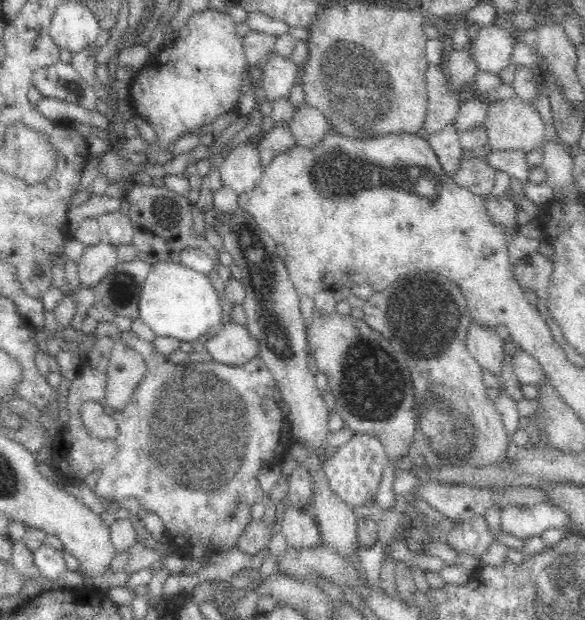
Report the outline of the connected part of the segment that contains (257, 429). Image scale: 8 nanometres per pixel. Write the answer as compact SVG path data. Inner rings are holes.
M132 331L124 333L123 340L132 350L141 354L147 368L131 402L122 411L113 411L105 403L105 385L108 382L106 376L113 343L110 338L96 338L91 352L83 361L81 370L68 392L70 424L62 432L62 436L70 438L70 446L64 446L60 454L51 454L52 464L55 464L52 466L57 470L65 468L64 458L66 458L66 462L72 468L72 462L76 460L76 456L88 456L88 460L92 462L74 462L76 476L86 480L88 476L98 472L95 494L99 497L116 503L134 498L142 510L159 516L164 526L163 532L176 553L186 554L193 546L198 545L204 546L213 553L234 548L235 540L241 535L245 524L249 522L249 510L252 504L257 501L266 502L266 494L261 490L258 482L260 472L269 463L275 463L279 454L290 449L293 438L284 406L273 399L275 380L268 365L259 356L244 366L235 367L226 366L214 360L204 366L198 366L198 364L192 366L191 362L177 365L170 362L170 358L160 353L152 343L141 340ZM202 380L206 380L208 384L230 384L232 388L206 389L206 386L202 386ZM86 402L97 402L104 412L115 420L118 432L122 430L122 434L118 434L114 440L100 441L90 438L80 414L81 407Z

